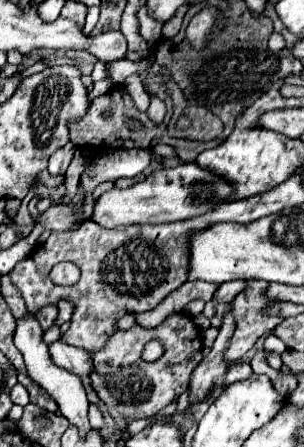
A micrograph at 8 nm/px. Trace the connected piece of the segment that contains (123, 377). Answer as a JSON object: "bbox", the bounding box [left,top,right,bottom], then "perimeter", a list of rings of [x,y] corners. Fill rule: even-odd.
{"bbox":[90,314,202,430],"perimeter":[[[172,314],[168,316],[158,328],[146,330],[134,324],[130,330],[116,332],[102,350],[90,352],[94,372],[90,374],[92,388],[98,398],[106,404],[108,414],[114,418],[116,426],[124,430],[130,420],[138,418],[152,418],[172,400],[176,400],[182,392],[188,390],[190,376],[194,368],[202,360],[202,342],[200,330],[192,324],[192,318],[186,314]],[[152,338],[158,338],[164,344],[164,354],[158,362],[144,362],[140,358],[142,348]]]}

